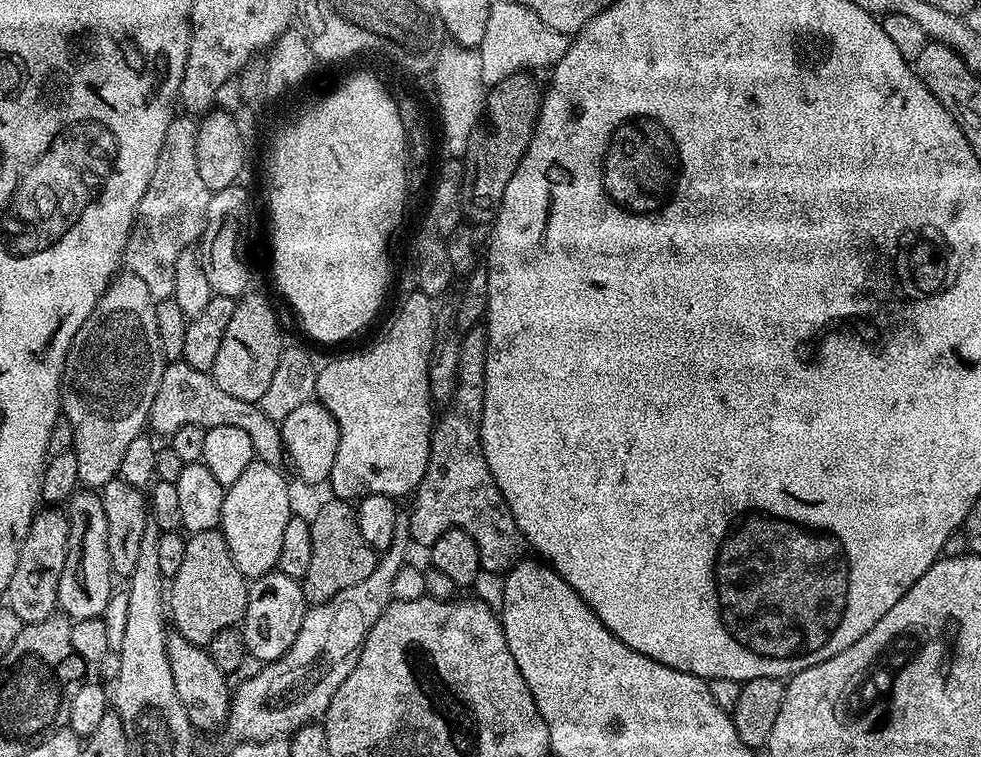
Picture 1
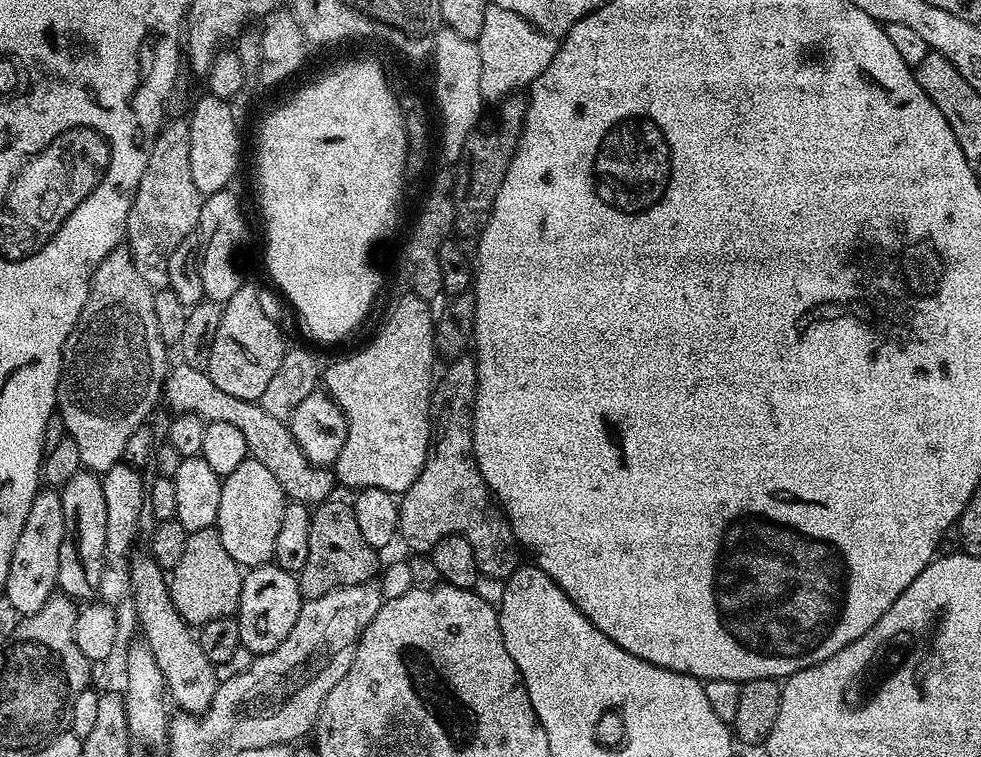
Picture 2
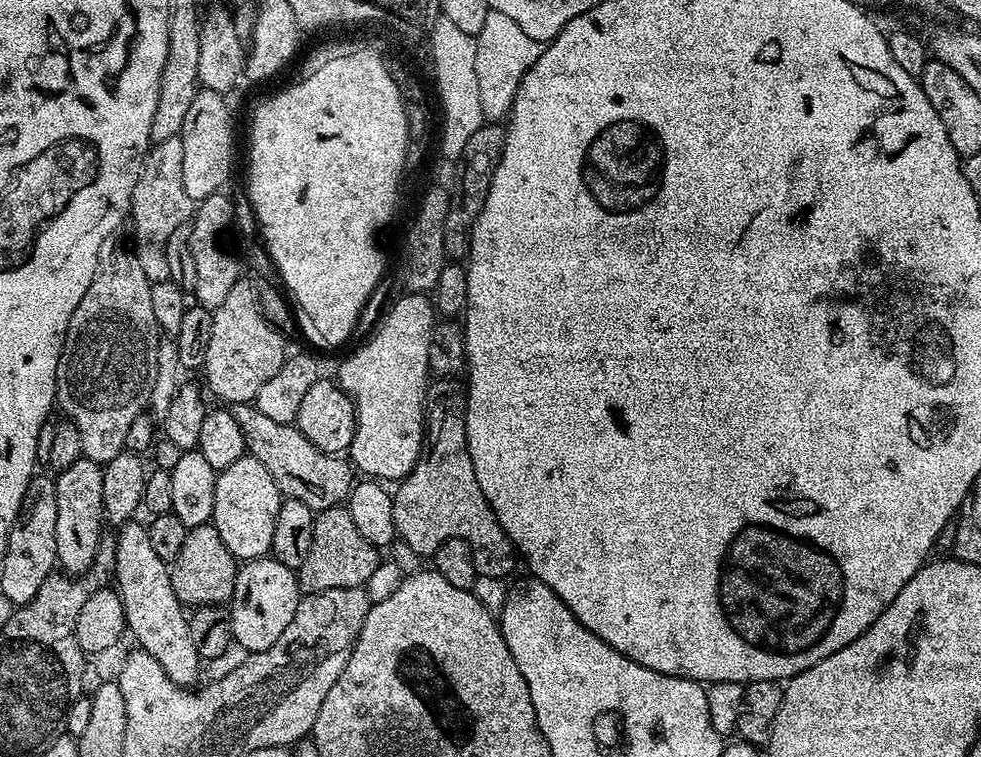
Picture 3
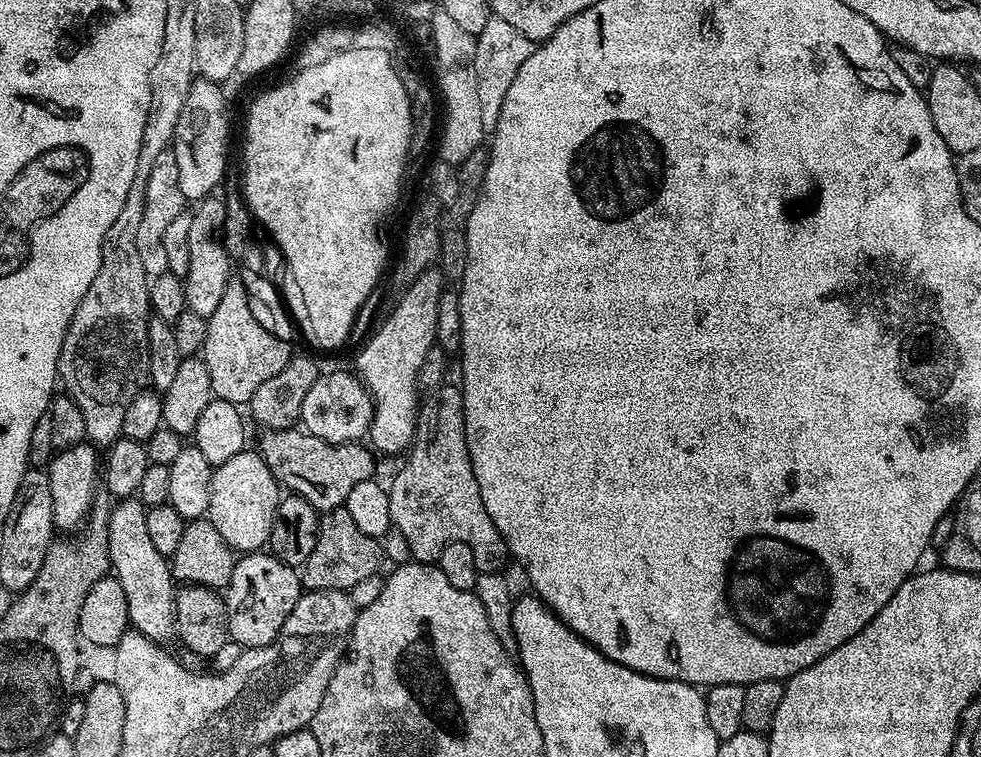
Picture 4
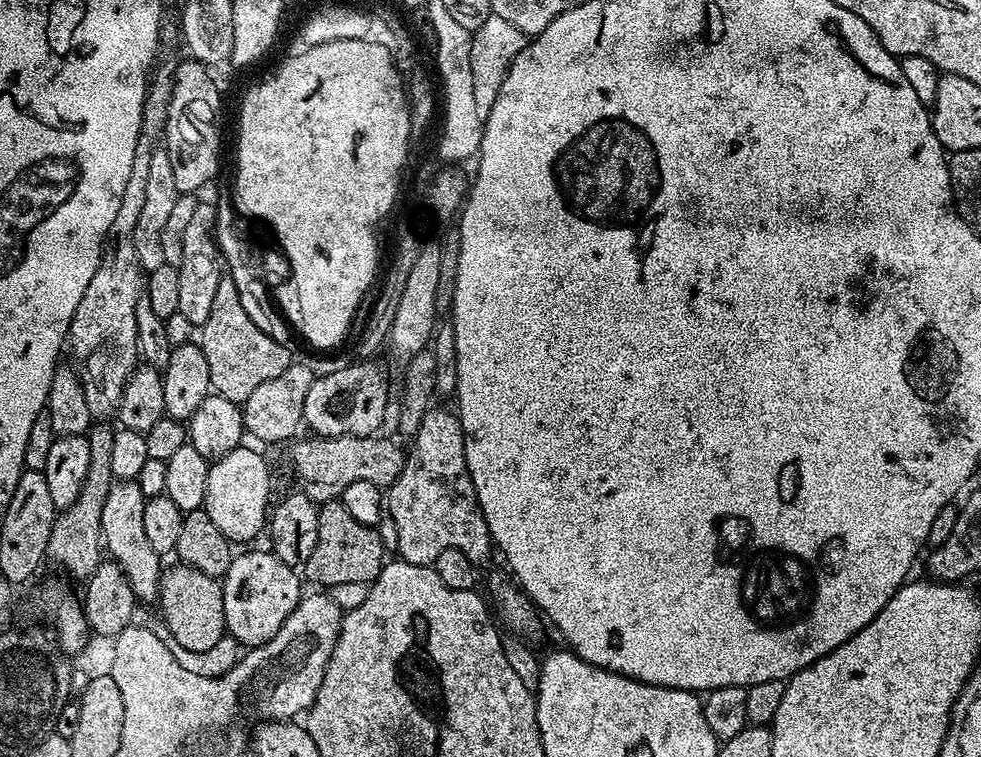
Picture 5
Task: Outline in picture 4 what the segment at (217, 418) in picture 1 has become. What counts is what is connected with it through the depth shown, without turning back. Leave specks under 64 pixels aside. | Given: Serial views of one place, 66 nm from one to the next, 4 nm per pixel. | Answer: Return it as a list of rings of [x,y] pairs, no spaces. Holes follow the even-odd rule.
[[[296,426],[264,430],[259,434],[260,457],[266,462],[266,466],[270,466],[276,483],[291,495],[301,496],[306,502],[310,502],[317,513],[333,512],[346,502],[350,490],[354,490],[358,482],[373,479],[373,453],[367,447],[364,449],[363,443],[331,444],[322,438],[314,438]]]

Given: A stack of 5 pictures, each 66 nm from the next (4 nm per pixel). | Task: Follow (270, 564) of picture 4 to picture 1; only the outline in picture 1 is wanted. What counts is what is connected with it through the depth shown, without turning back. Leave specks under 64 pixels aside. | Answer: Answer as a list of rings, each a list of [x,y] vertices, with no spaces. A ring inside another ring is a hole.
[[[273,570],[262,574],[257,580],[251,581],[248,586],[246,598],[246,614],[242,621],[242,635],[247,648],[247,655],[259,662],[271,662],[282,658],[290,646],[294,646],[294,638],[298,638],[298,630],[302,630],[302,618],[306,611],[304,602],[304,590],[301,581],[282,574],[279,570]]]

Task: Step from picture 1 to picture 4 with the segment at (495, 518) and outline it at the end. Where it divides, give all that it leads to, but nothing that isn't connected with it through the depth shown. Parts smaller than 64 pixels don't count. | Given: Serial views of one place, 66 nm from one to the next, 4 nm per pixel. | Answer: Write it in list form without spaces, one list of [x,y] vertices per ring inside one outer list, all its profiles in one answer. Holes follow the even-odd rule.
[[[443,382],[425,396],[418,408],[416,436],[406,453],[408,461],[387,485],[392,527],[402,530],[413,561],[439,561],[440,551],[450,542],[466,542],[474,550],[480,572],[503,573],[510,553],[498,526],[486,514],[482,490],[478,490],[478,478],[474,478],[466,442],[463,391]]]

